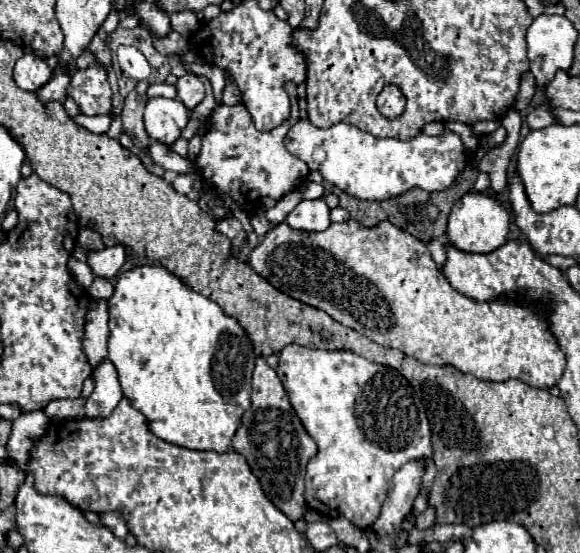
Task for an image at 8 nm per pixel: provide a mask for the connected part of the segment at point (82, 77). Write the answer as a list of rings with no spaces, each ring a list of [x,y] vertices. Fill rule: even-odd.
[[[96,33],[88,45],[88,51],[96,57],[96,63],[88,69],[80,69],[78,73],[70,75],[68,97],[72,97],[84,115],[102,115],[110,113],[112,109],[112,91],[108,85],[106,67],[112,65],[110,49],[106,47],[104,39]]]

